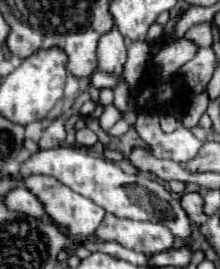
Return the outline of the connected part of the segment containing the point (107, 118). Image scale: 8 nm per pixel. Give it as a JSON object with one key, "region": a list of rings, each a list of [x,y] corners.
{"region":[[[110,104],[110,106],[104,106],[104,112],[102,112],[102,116],[100,116],[100,126],[102,126],[102,130],[110,130],[118,120],[120,120],[120,110],[116,110],[116,106],[114,104]]]}

